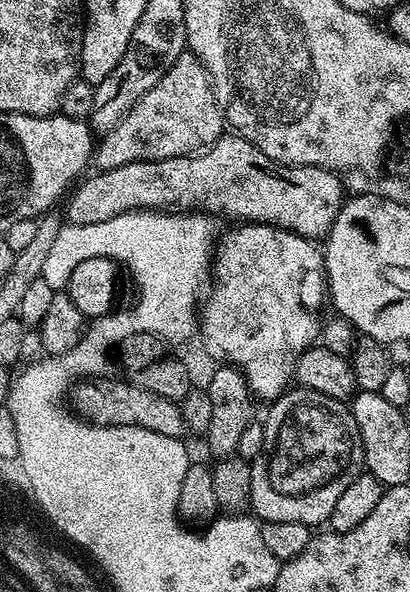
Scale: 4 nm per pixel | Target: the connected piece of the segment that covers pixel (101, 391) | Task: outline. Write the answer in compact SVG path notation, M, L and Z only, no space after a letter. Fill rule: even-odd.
M100 377L79 382L72 391L74 397L73 410L81 418L88 420L95 426L121 427L130 425L150 429L152 432L161 433L171 439L181 438L186 428L181 415L179 404L152 390L142 389L140 386L127 380L108 379Z

